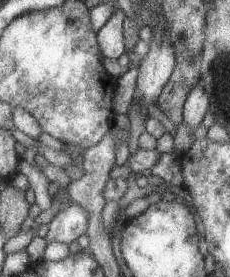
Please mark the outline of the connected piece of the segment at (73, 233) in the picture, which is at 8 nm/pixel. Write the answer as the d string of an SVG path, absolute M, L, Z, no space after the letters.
M74 203L53 215L48 223L48 231L43 238L46 243L68 244L84 233L85 227L87 227L87 215L83 213L83 209L79 205Z

